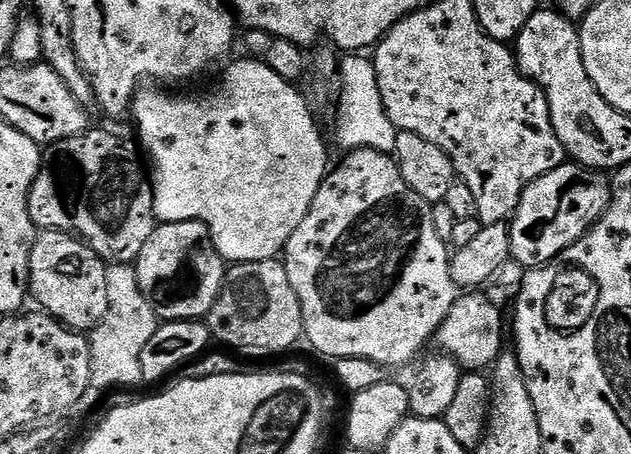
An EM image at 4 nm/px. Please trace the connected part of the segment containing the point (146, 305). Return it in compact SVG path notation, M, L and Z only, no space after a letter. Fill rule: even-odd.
M133 264L108 265L107 314L93 327L88 337L91 350L91 385L96 388L117 388L120 384L142 383L139 358L143 346L151 342L159 326L159 318L153 309L153 301L143 294L137 281Z

